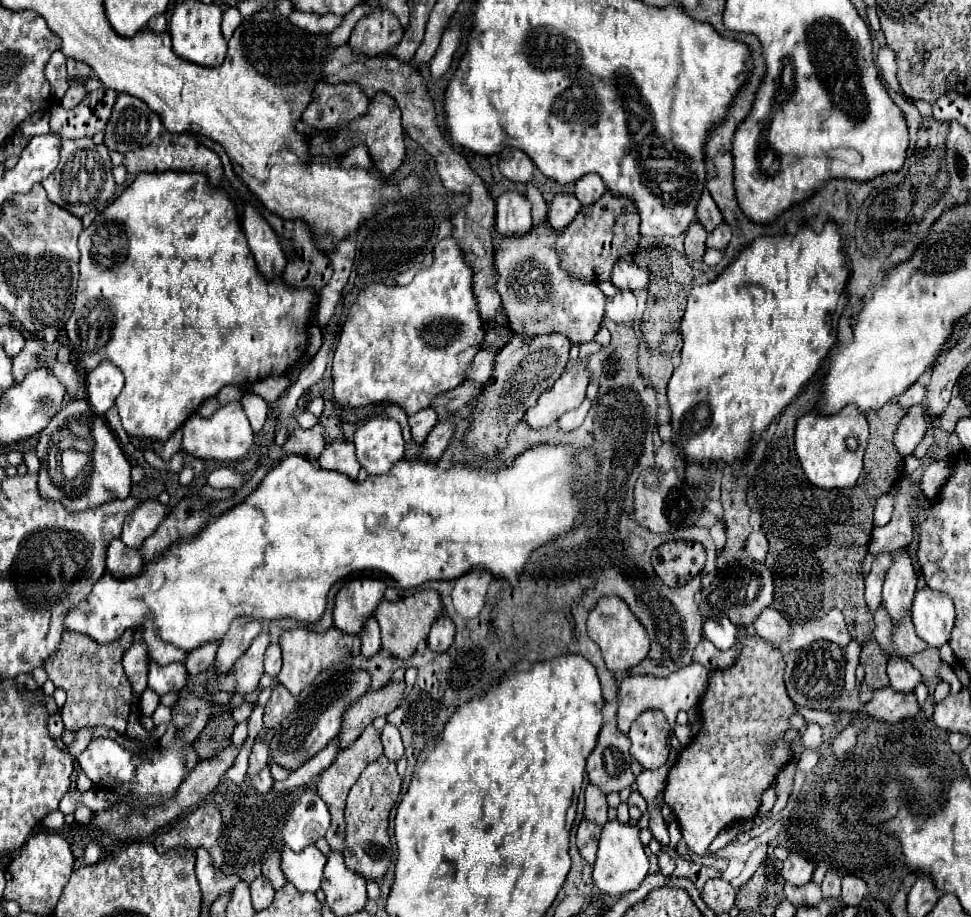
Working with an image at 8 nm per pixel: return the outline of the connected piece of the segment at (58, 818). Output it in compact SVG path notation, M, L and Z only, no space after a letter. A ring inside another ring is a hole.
M54 811L48 817L44 817L44 821L40 821L40 825L46 829L60 829L64 825L64 815L60 811Z

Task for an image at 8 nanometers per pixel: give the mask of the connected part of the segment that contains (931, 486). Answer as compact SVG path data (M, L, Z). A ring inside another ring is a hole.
M948 459L934 461L924 469L924 473L922 473L920 481L918 481L920 489L924 491L926 497L934 499L938 495L938 491L940 491L940 485L948 479L948 475L950 475L950 461Z

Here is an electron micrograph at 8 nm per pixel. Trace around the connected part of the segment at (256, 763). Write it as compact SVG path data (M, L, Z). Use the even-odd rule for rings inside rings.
M254 741L254 747L252 747L252 755L250 755L250 769L248 769L248 775L254 777L258 773L258 769L266 767L268 765L268 747L262 743L262 741Z

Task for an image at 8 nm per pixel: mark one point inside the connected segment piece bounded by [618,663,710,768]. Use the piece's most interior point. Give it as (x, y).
(678, 692)

